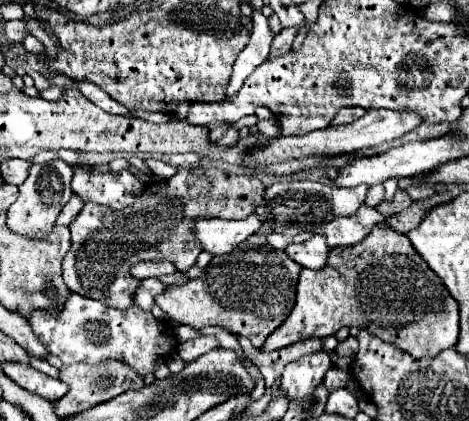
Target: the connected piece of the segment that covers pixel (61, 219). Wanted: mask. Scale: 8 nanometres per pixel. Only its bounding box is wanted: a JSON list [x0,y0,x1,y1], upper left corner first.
[56,194,84,226]

